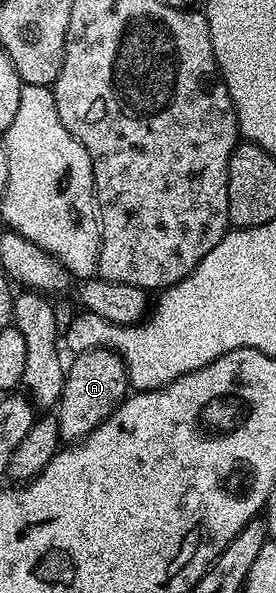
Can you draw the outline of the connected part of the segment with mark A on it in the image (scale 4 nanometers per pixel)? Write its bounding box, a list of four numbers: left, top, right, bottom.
[54,349,130,443]

